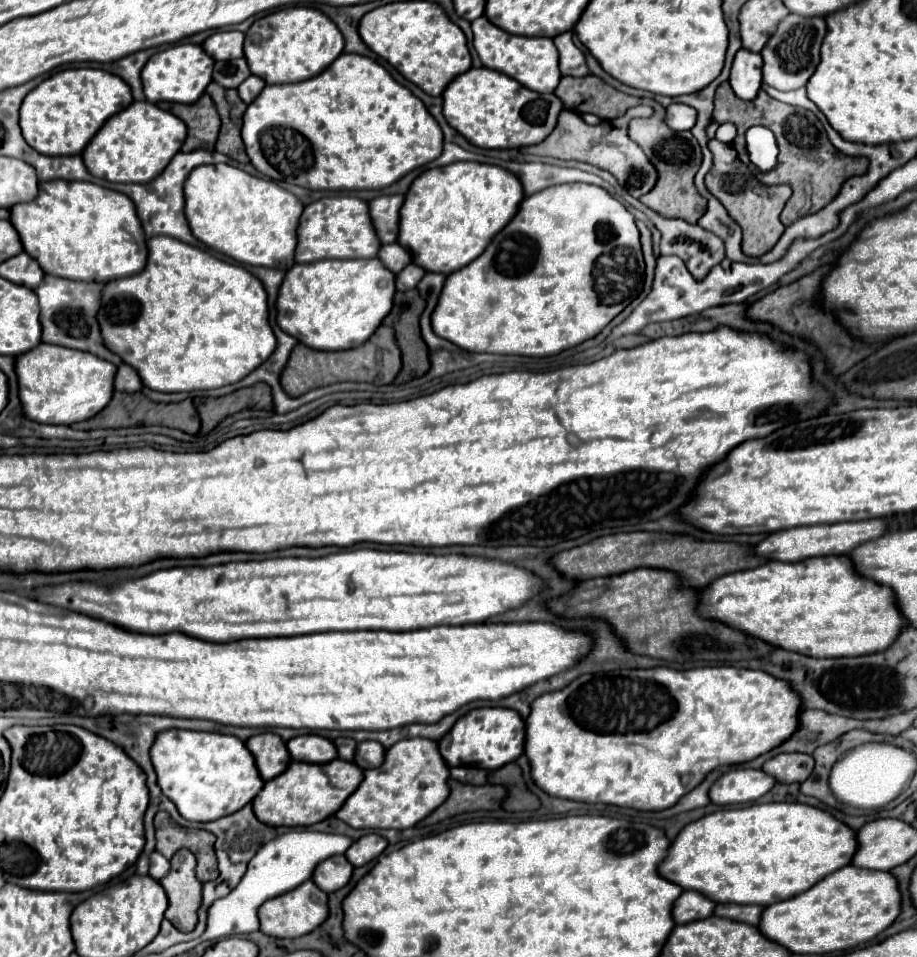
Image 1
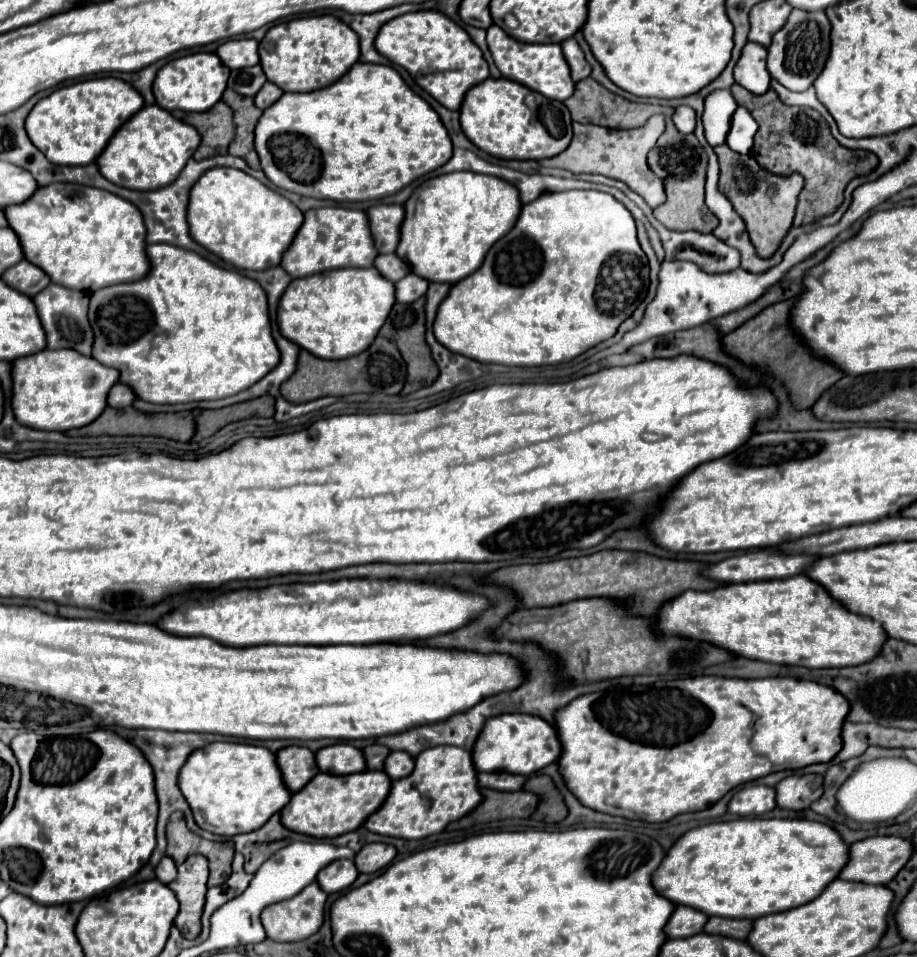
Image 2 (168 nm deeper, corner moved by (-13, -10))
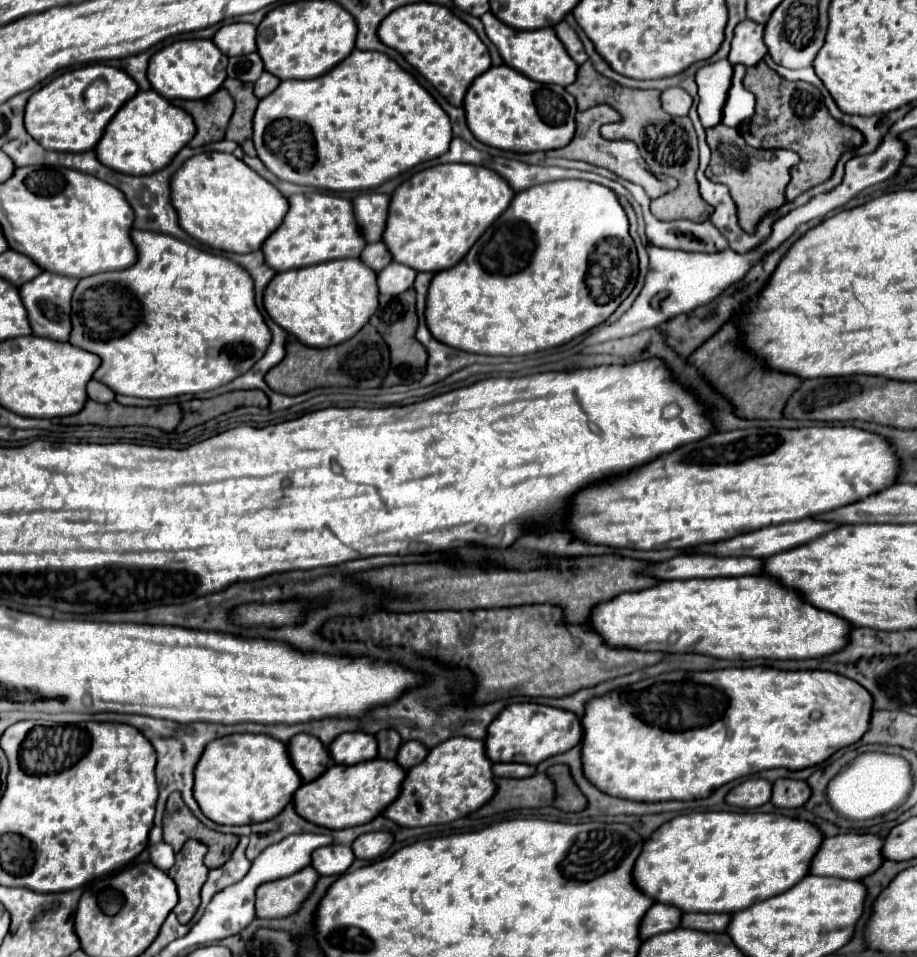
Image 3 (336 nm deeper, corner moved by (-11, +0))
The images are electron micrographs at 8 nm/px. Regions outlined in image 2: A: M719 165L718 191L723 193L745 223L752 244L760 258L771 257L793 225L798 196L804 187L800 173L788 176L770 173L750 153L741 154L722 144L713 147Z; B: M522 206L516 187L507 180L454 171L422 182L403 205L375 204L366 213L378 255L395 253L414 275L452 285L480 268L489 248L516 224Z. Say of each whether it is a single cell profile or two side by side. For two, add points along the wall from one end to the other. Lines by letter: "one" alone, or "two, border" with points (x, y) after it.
A: one
B: two, border (403, 204), (404, 215), (399, 228), (399, 239), (394, 250), (395, 252)

